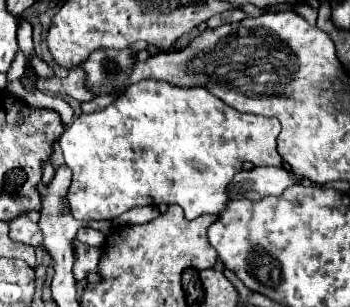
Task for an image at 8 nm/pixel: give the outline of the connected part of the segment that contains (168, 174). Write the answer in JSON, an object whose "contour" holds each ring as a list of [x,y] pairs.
{"contour":[[[143,79],[139,83],[133,83],[125,89],[123,95],[119,95],[111,105],[107,105],[101,111],[89,113],[89,115],[79,115],[73,125],[65,127],[65,133],[61,135],[61,149],[65,155],[65,163],[67,167],[71,167],[73,171],[73,181],[69,187],[69,207],[71,213],[77,221],[99,221],[99,219],[115,219],[121,213],[129,211],[131,207],[141,207],[141,205],[157,205],[157,203],[175,203],[185,211],[187,219],[197,219],[199,215],[217,215],[223,209],[223,203],[227,203],[227,185],[231,183],[231,179],[235,177],[235,173],[241,169],[241,165],[245,161],[259,165],[259,167],[283,167],[283,161],[277,153],[277,135],[279,135],[279,121],[275,117],[261,117],[261,115],[247,115],[247,113],[239,113],[231,107],[227,107],[221,99],[215,99],[215,95],[211,95],[207,89],[203,87],[173,87],[165,81],[157,81],[157,79]]]}

